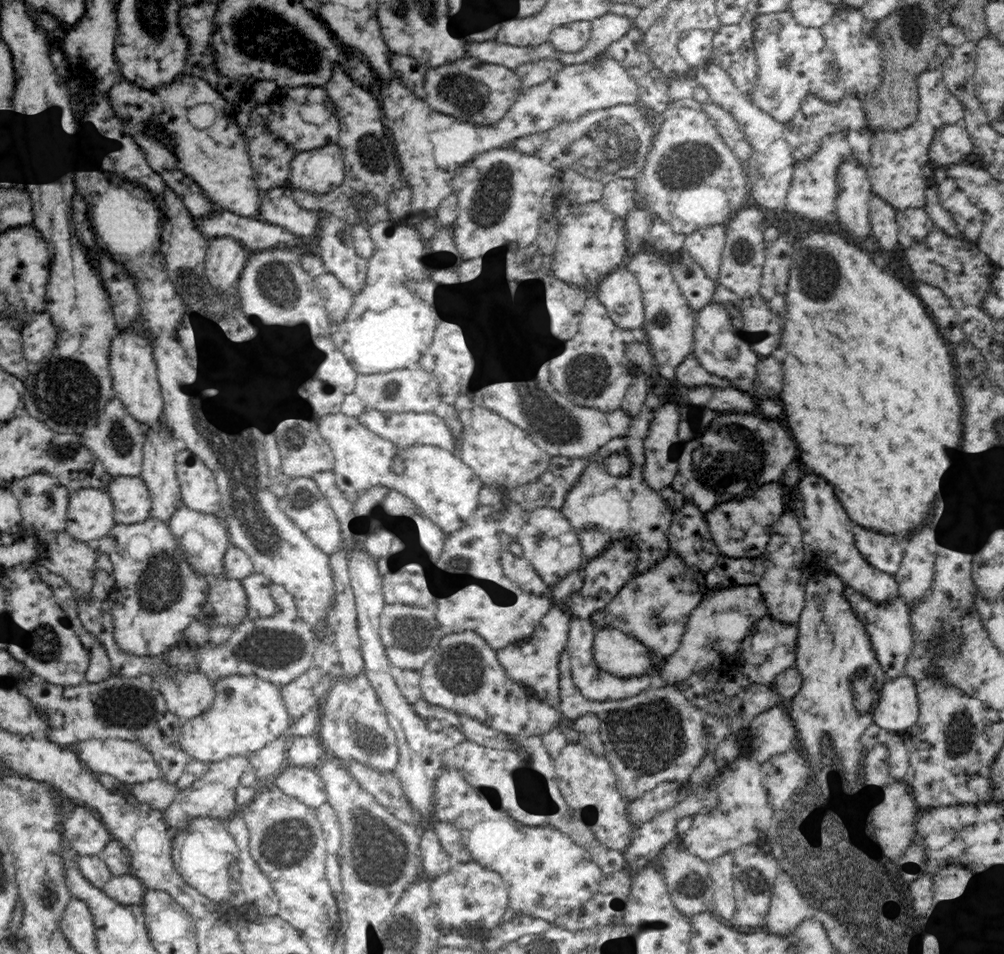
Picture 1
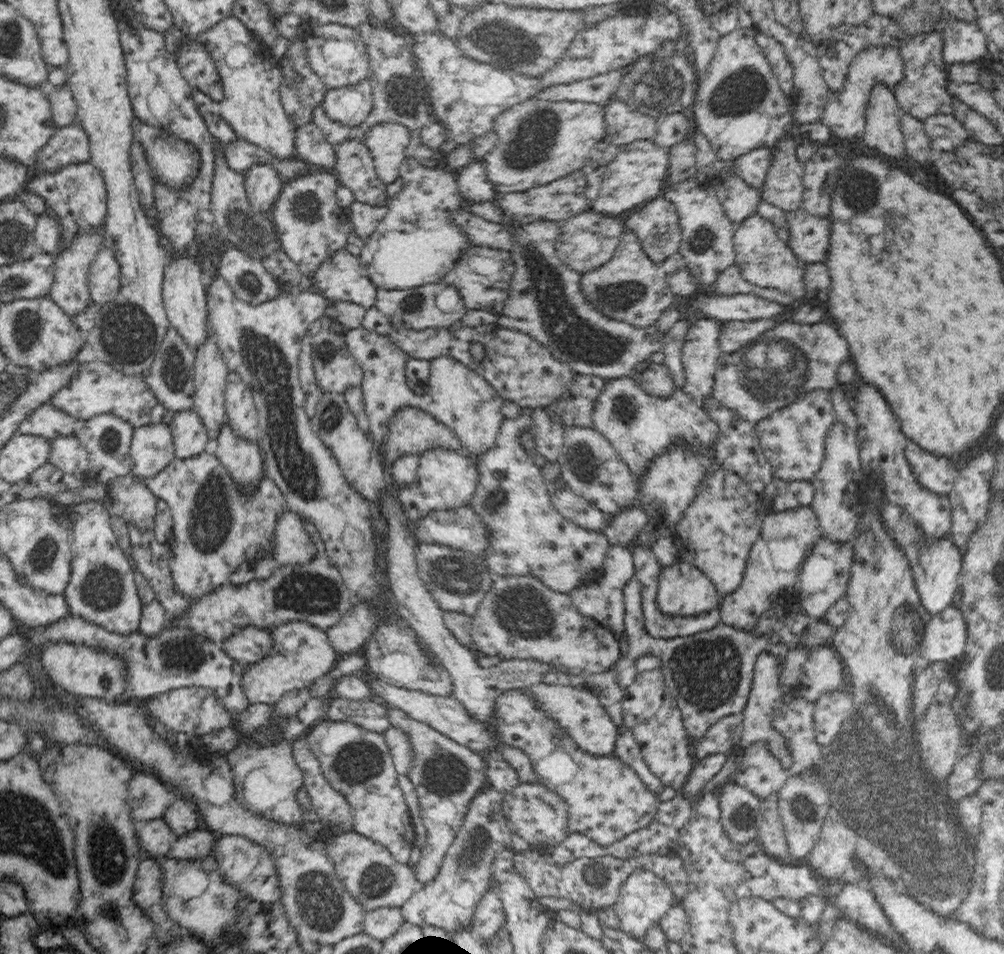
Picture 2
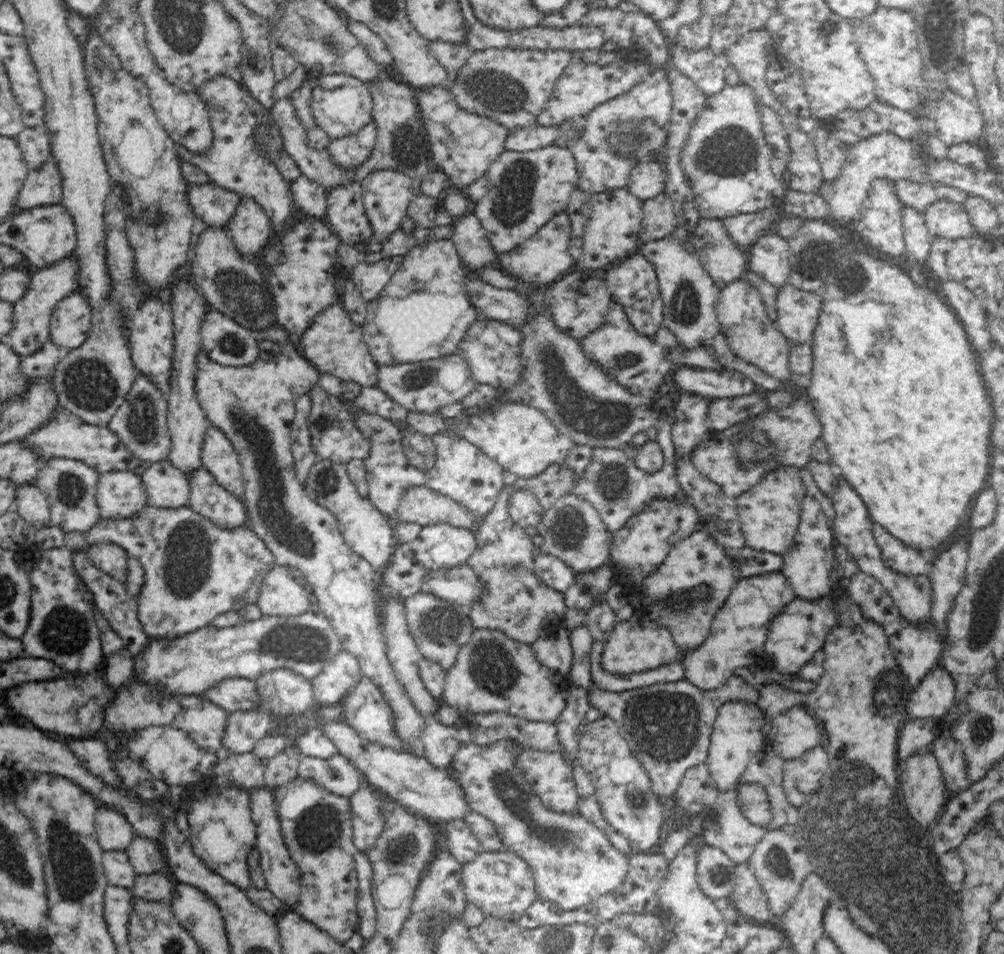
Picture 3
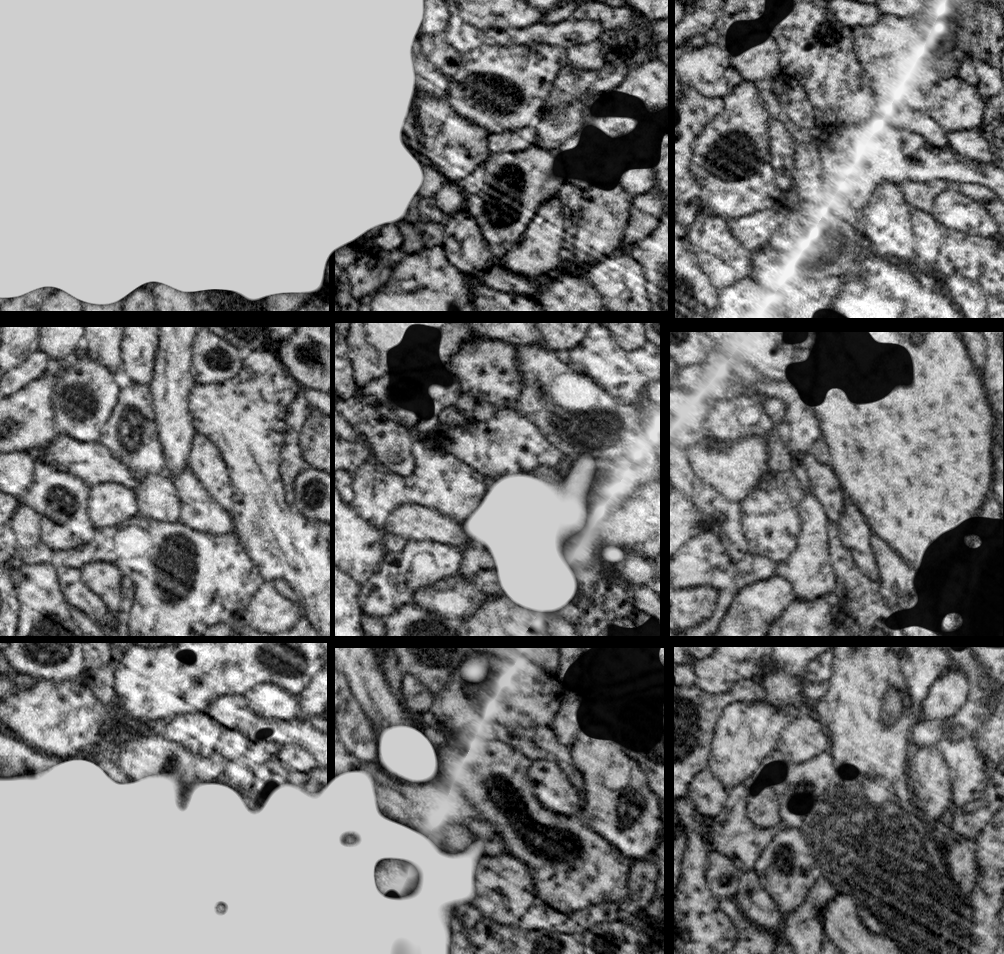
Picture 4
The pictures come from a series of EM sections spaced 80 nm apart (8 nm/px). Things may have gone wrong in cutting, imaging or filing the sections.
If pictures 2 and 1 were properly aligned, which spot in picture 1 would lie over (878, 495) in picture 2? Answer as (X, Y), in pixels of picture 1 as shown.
(824, 576)

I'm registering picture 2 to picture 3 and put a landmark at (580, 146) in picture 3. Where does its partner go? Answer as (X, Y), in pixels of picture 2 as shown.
(604, 100)

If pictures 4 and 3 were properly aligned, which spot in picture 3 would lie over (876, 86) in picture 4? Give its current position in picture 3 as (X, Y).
(873, 78)

